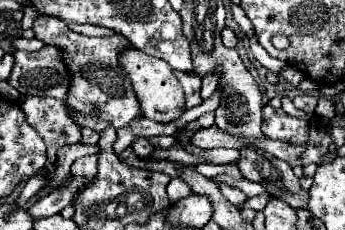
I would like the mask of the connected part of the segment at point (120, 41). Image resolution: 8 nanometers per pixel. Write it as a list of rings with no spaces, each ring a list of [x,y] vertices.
[[[37,17],[33,21],[35,37],[43,39],[45,45],[55,45],[61,51],[65,51],[65,63],[69,69],[73,69],[73,89],[69,91],[67,105],[73,105],[81,117],[75,117],[73,121],[83,127],[91,127],[95,131],[103,131],[105,125],[111,121],[115,129],[127,127],[133,117],[137,117],[139,103],[133,97],[133,87],[129,85],[129,77],[121,73],[121,67],[117,65],[117,53],[121,49],[132,47],[131,43],[121,34],[115,33],[113,37],[85,37],[75,31],[55,31],[55,19],[53,17]]]

